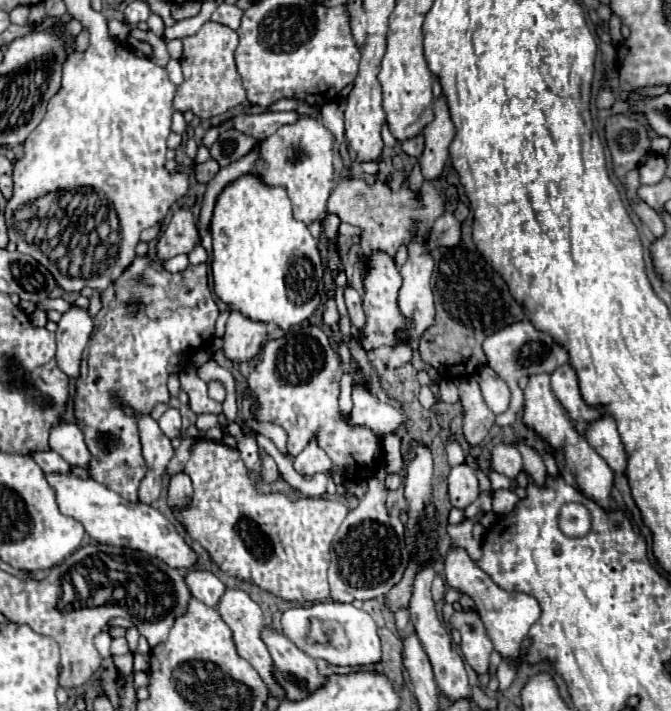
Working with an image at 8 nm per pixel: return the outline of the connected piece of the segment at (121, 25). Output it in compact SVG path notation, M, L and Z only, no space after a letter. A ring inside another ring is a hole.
M112 19L112 21L108 21L108 29L110 29L110 35L118 41L126 41L126 37L130 35L130 27L124 21Z

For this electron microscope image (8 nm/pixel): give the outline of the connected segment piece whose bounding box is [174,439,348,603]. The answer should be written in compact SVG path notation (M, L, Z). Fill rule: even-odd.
M198 439L192 455L184 467L184 473L194 483L194 497L190 507L182 511L174 511L176 519L186 527L192 541L204 547L210 553L210 559L230 577L238 577L258 585L260 589L274 593L284 601L294 603L316 603L328 599L328 579L326 571L330 565L330 543L338 531L338 525L348 513L344 503L332 499L316 499L316 497L300 497L298 501L288 499L282 493L262 495L256 489L258 473L252 473L238 449L228 449L222 443Z

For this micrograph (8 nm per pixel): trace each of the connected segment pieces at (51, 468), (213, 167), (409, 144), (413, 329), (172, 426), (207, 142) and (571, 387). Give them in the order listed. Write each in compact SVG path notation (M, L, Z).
M46 451L46 453L34 453L32 459L40 465L40 469L44 473L70 473L72 467L54 451Z
M210 159L210 161L206 161L206 163L198 163L198 165L194 167L196 181L206 185L206 183L208 183L216 173L218 173L218 169L220 169L220 165L218 165L214 159Z
M418 135L418 137L412 137L412 139L402 141L402 149L404 149L406 155L420 157L420 155L422 155L422 149L424 149L424 137Z
M414 237L412 243L408 245L408 261L400 267L400 275L402 275L402 287L398 291L398 309L402 313L402 317L406 317L406 329L402 329L402 333L398 333L398 345L406 343L410 345L412 341L420 339L422 333L426 329L430 329L430 325L434 325L434 299L432 299L432 287L430 287L430 275L432 275L432 255L426 251L426 243L424 239Z
M170 407L170 409L162 415L162 419L160 419L158 423L160 423L160 429L164 431L164 435L168 435L170 439L180 437L180 431L182 431L182 421L180 421L180 413L178 413L178 409Z
M262 111L262 113L240 113L234 115L230 121L218 125L218 127L210 127L202 139L204 147L212 147L212 143L218 139L218 135L230 127L236 127L238 131L262 141L270 135L274 135L282 125L290 125L294 121L298 121L298 117L302 117L296 111L288 111L288 113L272 113L272 111Z
M566 363L562 367L558 367L552 373L552 393L554 397L560 401L560 405L564 407L566 415L574 421L594 421L598 417L602 417L602 409L592 409L582 401L580 389L578 389L578 379L574 369Z

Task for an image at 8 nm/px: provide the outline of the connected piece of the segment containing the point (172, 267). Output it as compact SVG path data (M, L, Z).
M176 255L176 257L168 259L168 261L164 261L164 267L166 267L170 273L178 273L178 271L186 269L188 265L190 265L190 261L188 261L186 255Z

